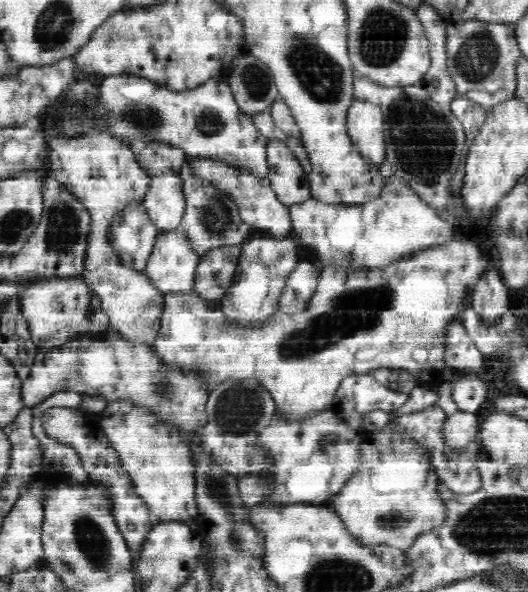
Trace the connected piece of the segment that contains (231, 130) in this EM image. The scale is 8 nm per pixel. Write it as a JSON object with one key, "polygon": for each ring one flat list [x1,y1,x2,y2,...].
{"polygon":[[111,75,98,80,101,87,99,89,101,106,107,110,107,122,109,122,107,132,111,133,113,137,119,137,126,145,131,138,161,140,161,142,168,142,183,148,188,158,209,158,213,161,225,162,226,165,241,169,244,173,267,179,269,175,267,152,269,139,258,132,253,125,251,115,240,110,232,94,232,88,225,83,227,79,213,76,199,87,190,88,187,91,173,91,170,88,161,87,153,80,136,75]]}

